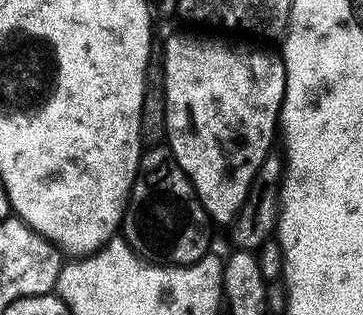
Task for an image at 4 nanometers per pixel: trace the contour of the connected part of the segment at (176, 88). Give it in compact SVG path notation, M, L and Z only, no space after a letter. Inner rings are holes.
M172 35L162 44L164 52L164 100L166 101L166 117L164 118L164 130L166 143L172 152L172 156L178 161L178 165L188 175L204 211L208 214L213 224L231 224L239 213L243 203L248 202L248 191L252 187L252 179L258 173L262 161L273 150L272 138L278 135L278 120L280 118L280 106L284 103L284 65L279 58L267 55L264 51L255 51L252 47L234 47L230 43L222 44L218 39L203 39L200 35Z

